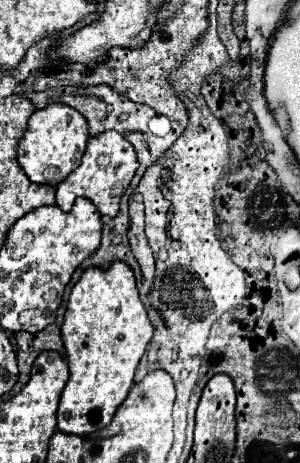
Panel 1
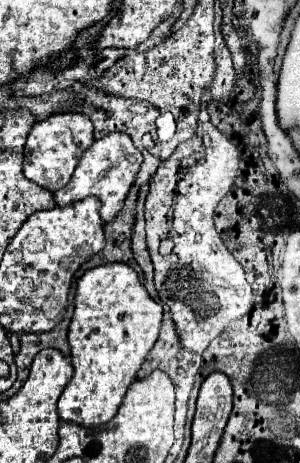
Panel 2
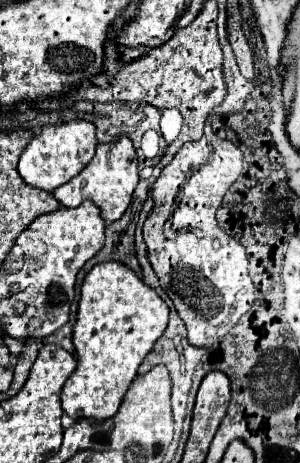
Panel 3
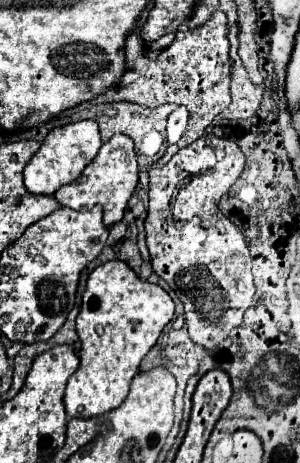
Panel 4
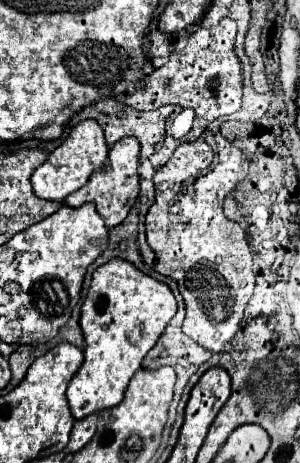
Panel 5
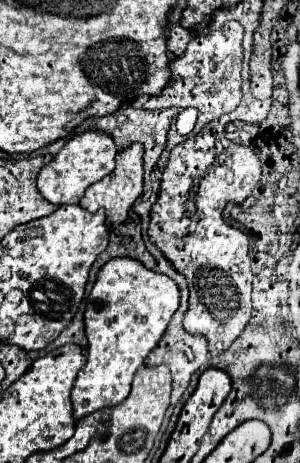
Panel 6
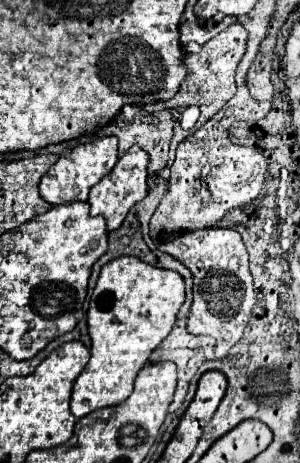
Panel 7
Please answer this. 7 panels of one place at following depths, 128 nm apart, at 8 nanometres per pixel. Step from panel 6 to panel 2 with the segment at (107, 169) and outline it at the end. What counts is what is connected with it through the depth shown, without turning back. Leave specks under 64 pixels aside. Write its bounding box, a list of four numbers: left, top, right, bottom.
[24,112,94,192]

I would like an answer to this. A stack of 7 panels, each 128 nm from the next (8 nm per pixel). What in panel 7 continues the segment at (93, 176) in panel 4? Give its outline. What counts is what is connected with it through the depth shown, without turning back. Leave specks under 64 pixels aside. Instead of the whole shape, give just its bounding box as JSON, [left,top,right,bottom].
[90,146,148,230]

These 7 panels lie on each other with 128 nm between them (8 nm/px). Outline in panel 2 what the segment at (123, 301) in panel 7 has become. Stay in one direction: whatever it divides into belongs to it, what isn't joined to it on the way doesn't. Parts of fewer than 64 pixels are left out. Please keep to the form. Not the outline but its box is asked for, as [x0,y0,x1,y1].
[58,264,162,428]

